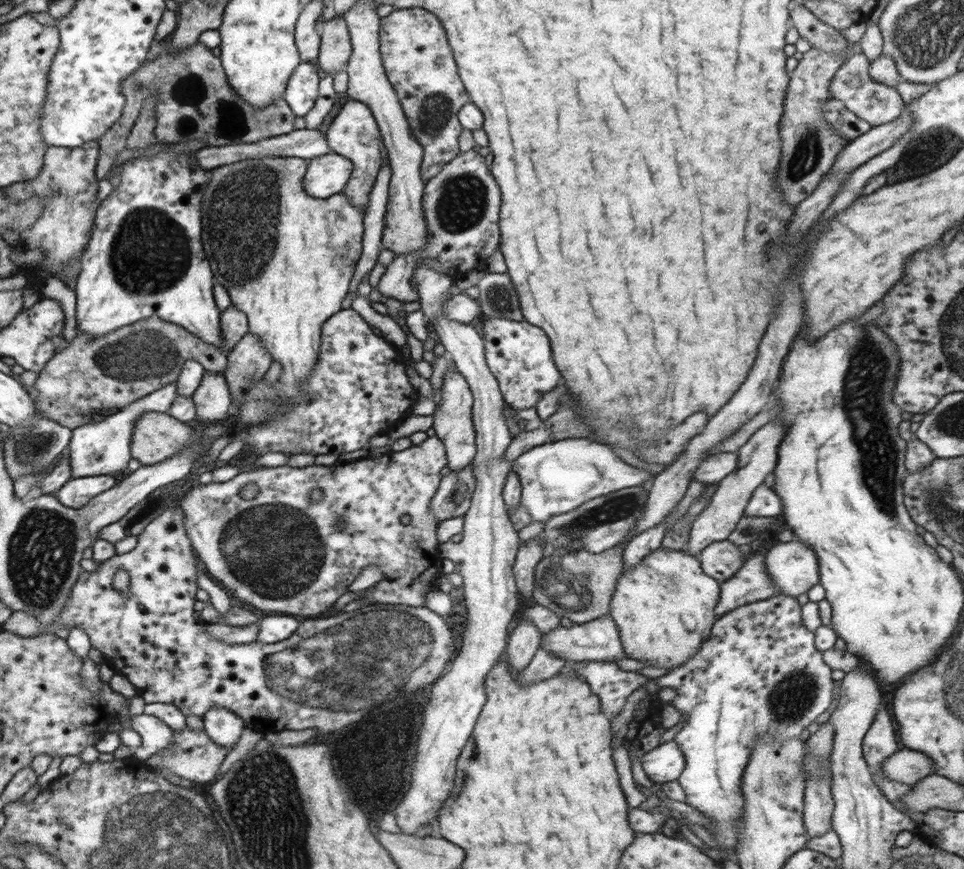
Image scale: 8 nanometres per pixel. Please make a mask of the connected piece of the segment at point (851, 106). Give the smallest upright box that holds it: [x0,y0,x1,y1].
[829,51,904,127]

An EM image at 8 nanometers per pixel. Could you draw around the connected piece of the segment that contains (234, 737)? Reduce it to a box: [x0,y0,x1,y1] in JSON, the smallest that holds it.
[201,707,245,750]

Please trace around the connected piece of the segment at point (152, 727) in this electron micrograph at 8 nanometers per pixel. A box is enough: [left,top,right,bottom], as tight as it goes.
[131,714,173,762]

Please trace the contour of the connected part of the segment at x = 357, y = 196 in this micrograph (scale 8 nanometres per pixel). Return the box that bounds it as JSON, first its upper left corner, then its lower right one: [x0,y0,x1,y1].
[325,99,382,214]

